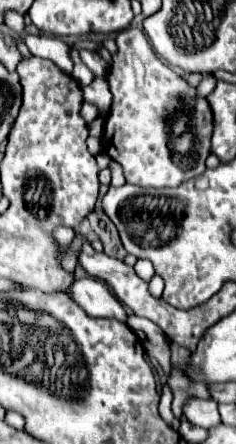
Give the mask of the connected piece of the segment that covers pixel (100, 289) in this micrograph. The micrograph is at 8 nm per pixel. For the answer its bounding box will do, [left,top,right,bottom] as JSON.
[68,277,128,323]

